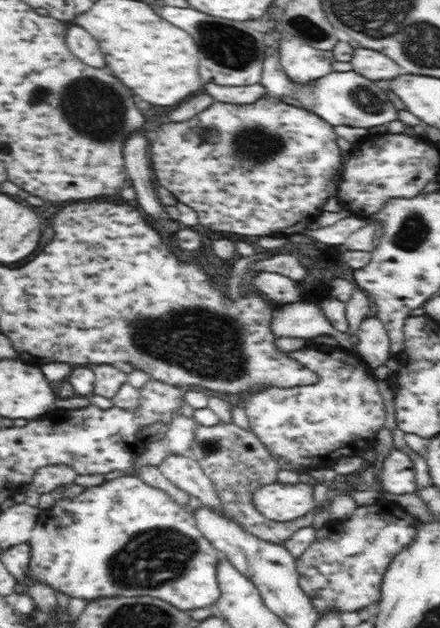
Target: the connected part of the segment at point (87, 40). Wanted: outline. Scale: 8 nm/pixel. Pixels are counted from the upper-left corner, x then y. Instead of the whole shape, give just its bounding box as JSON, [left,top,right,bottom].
[65,26,104,68]

